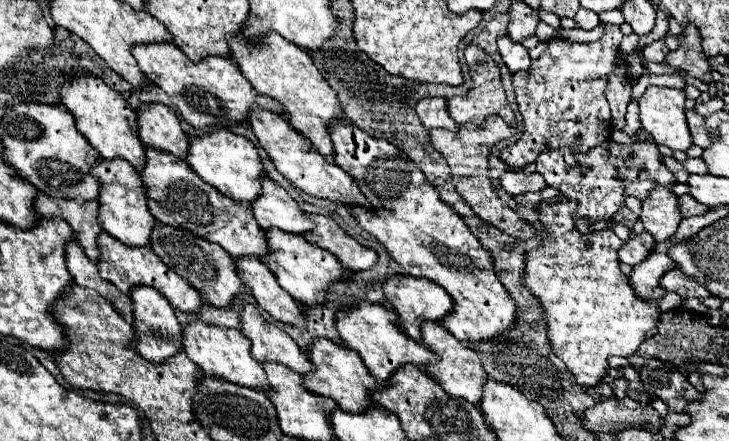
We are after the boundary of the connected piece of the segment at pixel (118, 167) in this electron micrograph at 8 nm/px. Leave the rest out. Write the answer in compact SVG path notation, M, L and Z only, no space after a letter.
M116 157L112 161L98 161L92 169L92 175L100 181L100 195L98 195L98 223L102 231L112 235L124 245L130 247L142 247L150 245L150 233L156 225L156 219L150 215L146 205L146 191L140 181L140 175L136 169L132 169L124 159Z

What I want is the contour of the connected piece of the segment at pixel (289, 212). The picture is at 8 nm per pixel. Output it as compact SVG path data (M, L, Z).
M262 177L260 183L262 183L260 195L250 205L254 219L262 229L278 227L282 231L296 235L312 231L314 223L308 221L308 217L300 211L298 203L288 195L288 191L276 185L270 177Z

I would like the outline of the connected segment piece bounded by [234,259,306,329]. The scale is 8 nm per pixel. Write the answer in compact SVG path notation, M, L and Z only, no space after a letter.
M234 259L240 281L248 287L248 293L256 299L258 307L268 311L276 321L290 323L298 329L306 329L306 317L300 305L278 285L276 277L260 259Z

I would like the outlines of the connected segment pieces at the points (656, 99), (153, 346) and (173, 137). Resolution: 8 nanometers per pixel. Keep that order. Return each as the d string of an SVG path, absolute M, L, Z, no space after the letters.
M648 87L642 97L638 97L640 107L640 123L642 127L660 143L670 149L686 151L692 145L692 137L688 131L686 115L684 115L684 91L670 89L670 87Z
M148 285L132 287L130 299L134 305L132 329L136 331L136 339L134 339L136 351L152 363L162 363L168 357L176 355L182 349L182 325L178 323L168 299L164 299L164 295L160 295L160 291L156 291L154 287L148 287Z
M148 103L138 109L138 137L144 145L152 145L156 149L168 151L180 159L184 159L188 153L188 137L182 131L180 119L176 117L176 113L170 107L162 105L162 103Z

